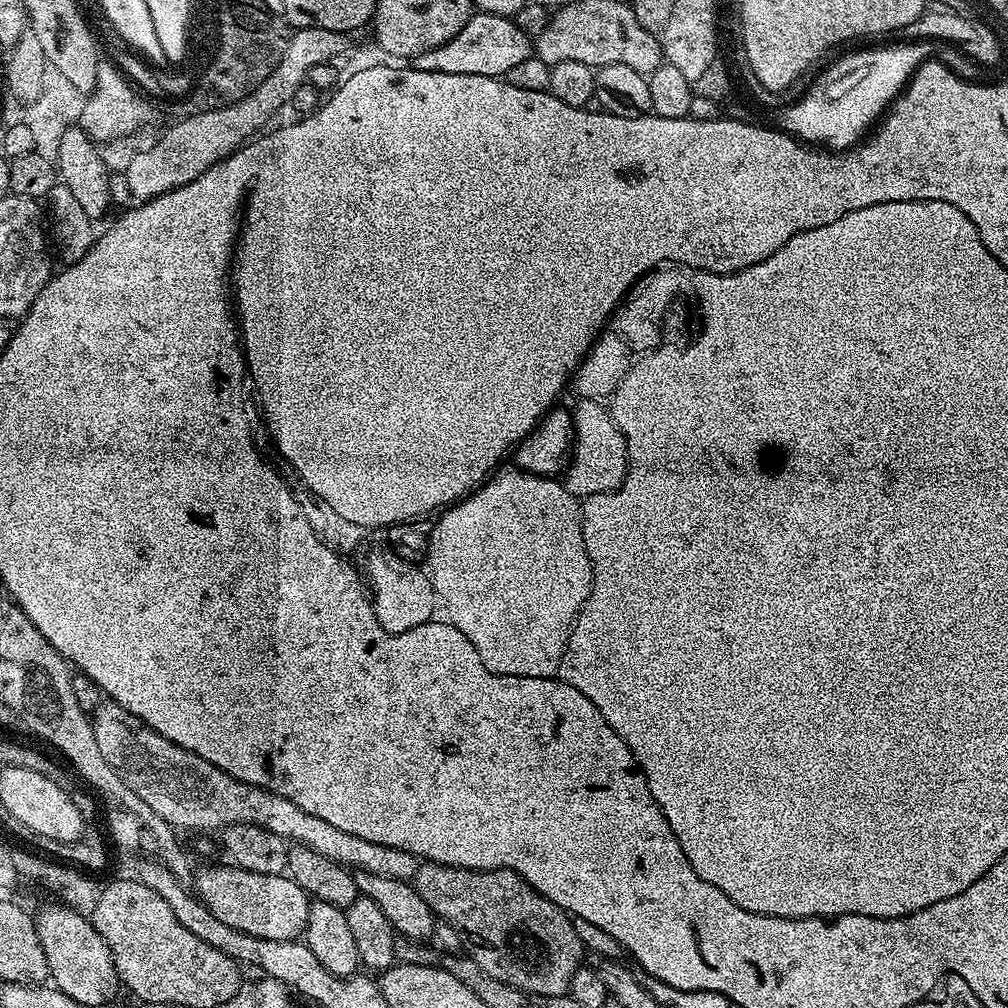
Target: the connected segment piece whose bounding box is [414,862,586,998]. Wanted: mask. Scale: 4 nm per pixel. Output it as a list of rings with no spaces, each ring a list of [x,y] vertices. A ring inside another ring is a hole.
[[[424,862],[416,869],[414,885],[418,894],[422,896],[423,901],[429,906],[433,916],[460,932],[463,937],[463,943],[467,945],[467,955],[472,958],[473,962],[487,976],[497,979],[498,982],[504,982],[507,986],[514,987],[520,992],[527,993],[532,998],[538,996],[562,996],[569,991],[571,979],[574,978],[575,972],[582,967],[583,960],[580,959],[586,956],[585,946],[579,941],[578,935],[574,932],[574,926],[572,925],[573,917],[569,916],[567,912],[563,912],[554,902],[547,900],[538,890],[531,888],[517,872],[509,868],[495,868],[494,870],[486,870],[485,872],[477,872],[474,868],[455,868],[454,866],[446,866],[445,864]]]

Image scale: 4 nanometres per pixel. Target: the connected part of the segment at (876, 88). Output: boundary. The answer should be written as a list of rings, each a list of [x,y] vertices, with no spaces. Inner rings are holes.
[[[899,43],[889,48],[872,48],[869,52],[852,52],[833,68],[826,69],[820,81],[813,83],[799,101],[783,109],[783,131],[812,146],[827,146],[832,150],[853,147],[904,91],[912,73],[929,59],[927,43]]]

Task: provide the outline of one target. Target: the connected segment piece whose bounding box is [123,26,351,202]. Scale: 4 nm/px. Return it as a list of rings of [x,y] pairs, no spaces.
[[[304,27],[295,29],[290,35],[286,50],[278,66],[268,76],[235,104],[220,109],[202,111],[190,117],[175,121],[163,135],[160,134],[154,146],[134,154],[123,169],[135,201],[143,202],[153,196],[160,196],[178,186],[188,185],[205,173],[210,166],[223,160],[255,137],[264,125],[283,105],[289,105],[298,86],[305,83],[312,66],[330,62],[350,48],[351,37],[347,33],[326,30],[325,27]]]

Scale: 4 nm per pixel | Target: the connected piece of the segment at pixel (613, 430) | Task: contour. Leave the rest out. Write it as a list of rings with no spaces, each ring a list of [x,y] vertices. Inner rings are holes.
[[[577,399],[575,401],[576,408],[571,409],[573,420],[574,439],[571,441],[570,459],[562,472],[562,483],[564,489],[571,496],[583,498],[585,496],[593,496],[594,494],[602,494],[603,492],[612,492],[620,486],[624,480],[624,475],[628,469],[628,443],[622,434],[622,430],[618,430],[618,426],[614,422],[611,412],[599,399]]]

